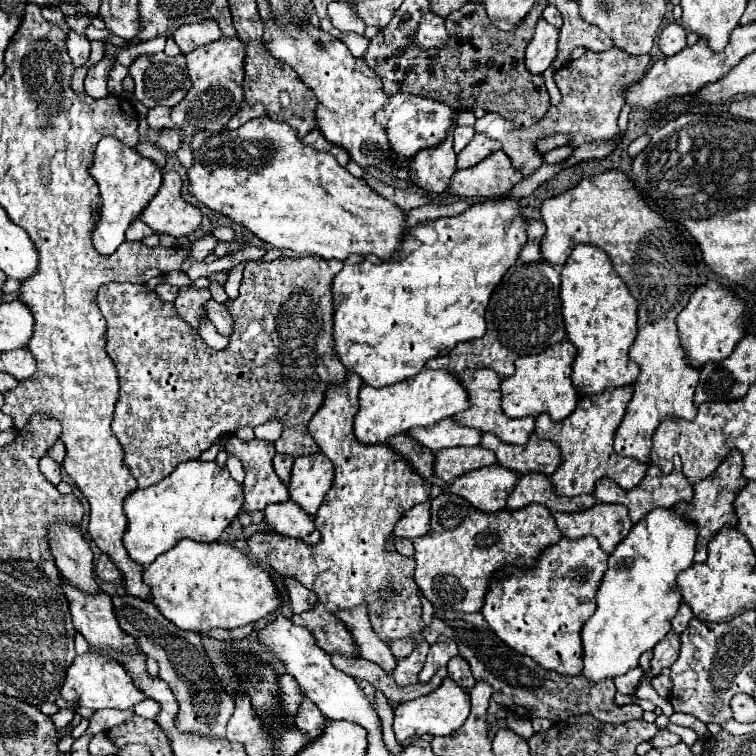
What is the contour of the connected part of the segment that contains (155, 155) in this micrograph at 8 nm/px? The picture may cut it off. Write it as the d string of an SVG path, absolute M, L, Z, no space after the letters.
M138 143L136 145L136 149L144 155L144 157L148 157L148 159L152 159L152 161L156 161L160 167L166 163L166 159L164 159L164 153L156 147L156 145L152 145L152 143Z

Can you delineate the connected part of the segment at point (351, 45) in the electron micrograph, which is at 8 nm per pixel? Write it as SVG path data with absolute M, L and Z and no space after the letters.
M346 33L346 35L342 37L342 43L344 43L344 45L350 49L350 53L352 53L354 57L362 57L362 55L366 53L368 45L370 45L370 39L366 39L364 35Z

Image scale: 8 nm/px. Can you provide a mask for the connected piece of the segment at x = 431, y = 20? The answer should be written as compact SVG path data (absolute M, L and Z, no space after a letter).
M426 13L420 19L420 27L416 31L414 43L422 49L428 49L428 47L440 47L446 41L448 41L448 31L444 27L444 19L434 13Z

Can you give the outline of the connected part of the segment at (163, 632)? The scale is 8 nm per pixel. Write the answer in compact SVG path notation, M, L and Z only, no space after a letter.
M112 595L114 613L122 631L136 639L142 651L156 659L160 665L160 679L166 681L178 701L178 715L174 719L178 731L198 733L206 737L226 737L226 723L234 711L234 697L228 695L218 679L198 633L178 631L150 601L130 597L130 595Z

